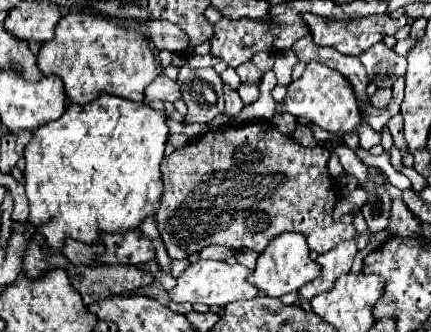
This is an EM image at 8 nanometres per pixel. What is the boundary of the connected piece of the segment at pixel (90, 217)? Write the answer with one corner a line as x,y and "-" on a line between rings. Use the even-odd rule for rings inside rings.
108,93
86,105
70,103
64,115
40,127
26,147
24,185
30,201
28,223
34,225
36,233
46,237
46,247
52,251
62,251
66,239
94,245
102,241
102,233
136,231
148,215
156,213
156,203
160,203
164,191
160,161
166,139
166,117
144,103
126,101

